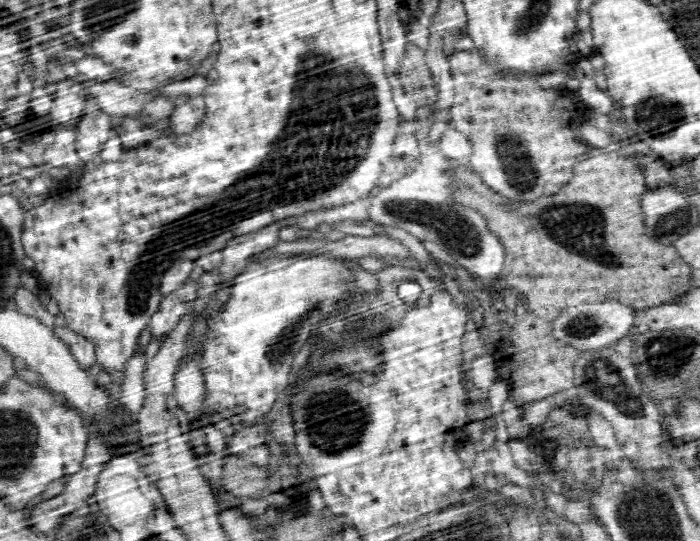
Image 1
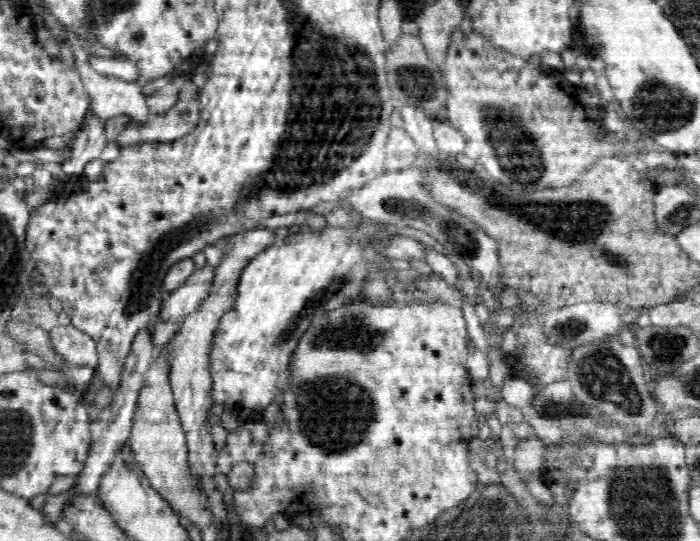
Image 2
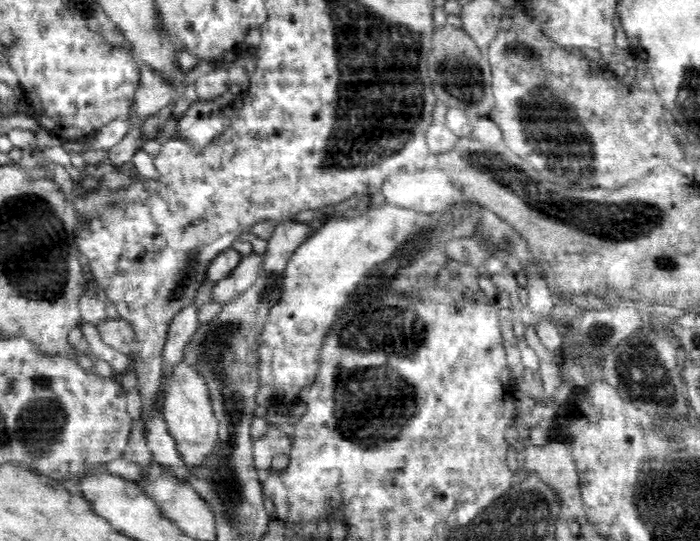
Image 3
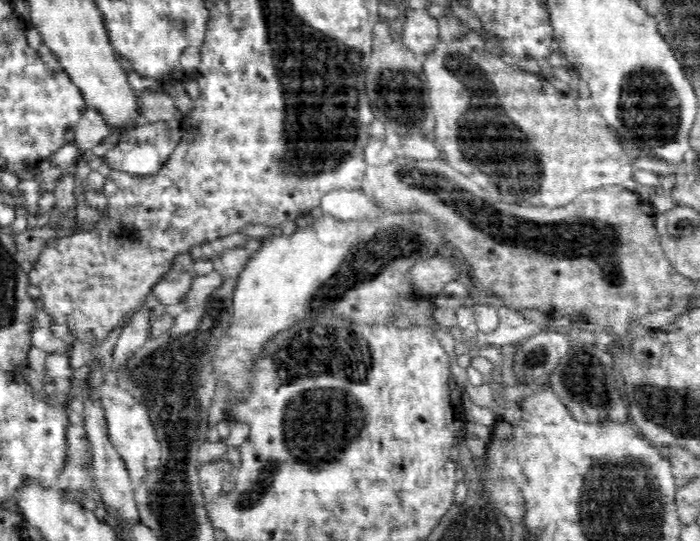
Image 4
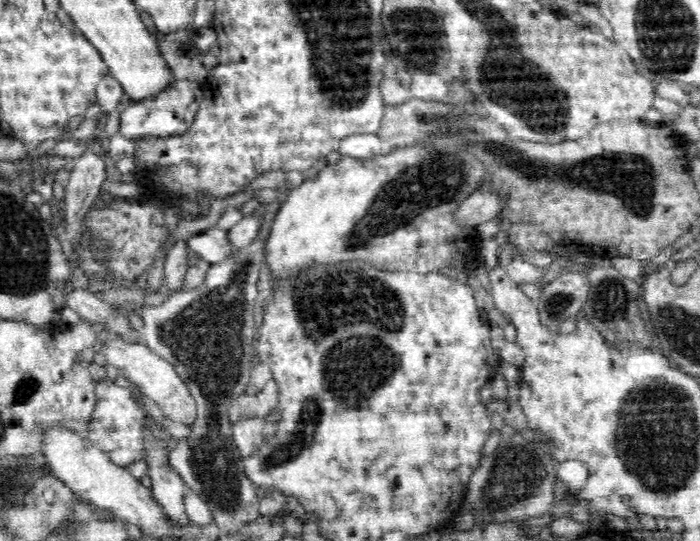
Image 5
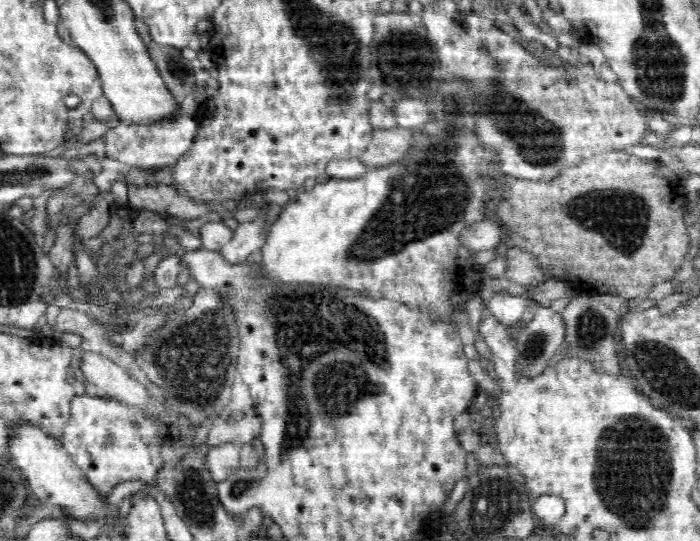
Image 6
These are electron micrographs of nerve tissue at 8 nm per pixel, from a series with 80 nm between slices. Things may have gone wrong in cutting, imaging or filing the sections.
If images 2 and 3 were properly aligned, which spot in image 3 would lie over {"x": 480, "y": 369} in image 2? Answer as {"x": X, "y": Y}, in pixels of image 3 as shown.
{"x": 519, "y": 370}

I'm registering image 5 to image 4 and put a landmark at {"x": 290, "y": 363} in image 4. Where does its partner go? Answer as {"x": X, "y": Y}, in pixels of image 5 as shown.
{"x": 322, "y": 315}

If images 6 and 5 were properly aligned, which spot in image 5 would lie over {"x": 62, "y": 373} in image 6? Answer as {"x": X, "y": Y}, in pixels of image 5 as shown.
{"x": 80, "y": 356}

